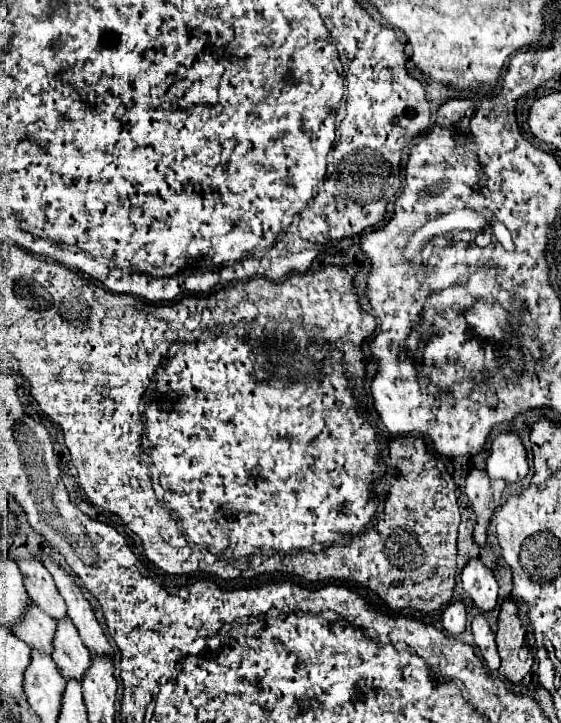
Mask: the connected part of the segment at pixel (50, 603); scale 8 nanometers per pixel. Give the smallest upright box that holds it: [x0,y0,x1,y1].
[17,559,67,621]

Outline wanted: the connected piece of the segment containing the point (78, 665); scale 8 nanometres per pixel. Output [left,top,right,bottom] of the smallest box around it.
[53,619,91,681]

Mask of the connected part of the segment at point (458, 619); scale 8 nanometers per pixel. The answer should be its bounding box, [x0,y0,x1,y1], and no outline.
[441,601,467,637]

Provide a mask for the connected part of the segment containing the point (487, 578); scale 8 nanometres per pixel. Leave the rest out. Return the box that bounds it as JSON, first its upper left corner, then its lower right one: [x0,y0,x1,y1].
[461,559,497,613]

